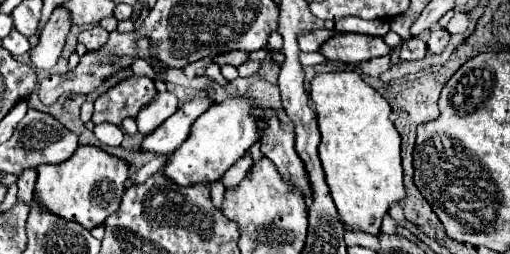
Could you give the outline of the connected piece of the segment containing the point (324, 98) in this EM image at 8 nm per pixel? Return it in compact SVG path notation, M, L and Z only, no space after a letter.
M355 71L315 77L311 101L315 103L321 131L319 157L345 229L359 229L369 235L381 233L381 221L391 205L407 197L401 167L401 135L389 119L389 103Z

